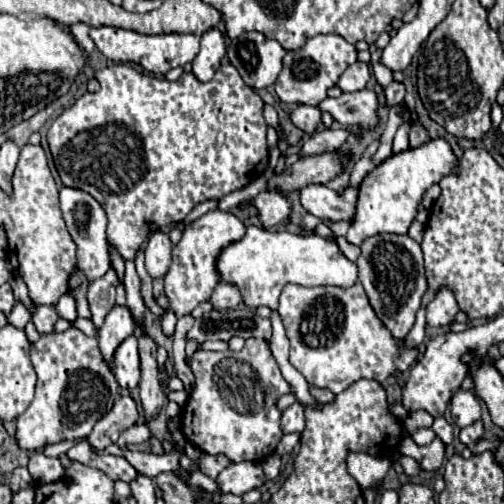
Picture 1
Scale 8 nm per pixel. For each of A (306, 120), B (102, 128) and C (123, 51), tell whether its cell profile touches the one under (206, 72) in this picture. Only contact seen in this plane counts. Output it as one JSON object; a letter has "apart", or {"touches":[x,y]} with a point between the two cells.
{"A":"apart","B":{"touches":[209,79]},"C":{"touches":[199,49]}}

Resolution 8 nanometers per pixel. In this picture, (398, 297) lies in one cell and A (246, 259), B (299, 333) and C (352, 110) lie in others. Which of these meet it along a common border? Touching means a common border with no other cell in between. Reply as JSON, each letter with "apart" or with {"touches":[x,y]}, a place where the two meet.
{"A":{"touches":[359,271]},"B":{"touches":[377,315]},"C":"apart"}

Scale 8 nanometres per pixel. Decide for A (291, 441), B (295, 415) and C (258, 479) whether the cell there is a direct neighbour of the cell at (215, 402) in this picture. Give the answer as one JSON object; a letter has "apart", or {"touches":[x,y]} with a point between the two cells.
{"A":{"touches":[279,442]},"B":{"touches":[280,424]},"C":{"touches":[247,461]}}

